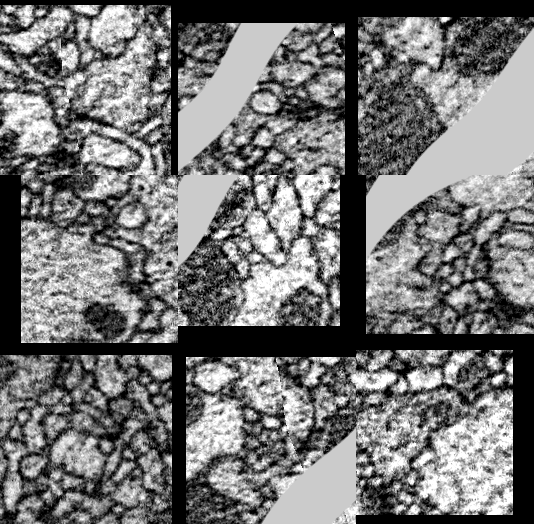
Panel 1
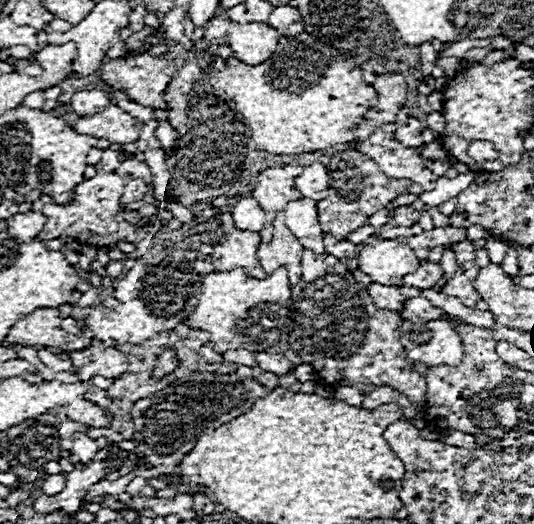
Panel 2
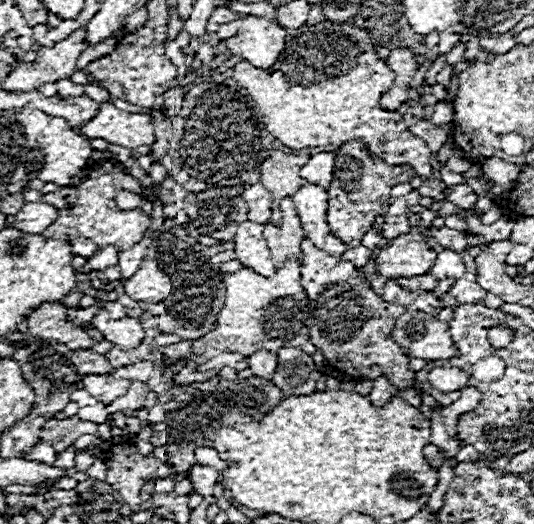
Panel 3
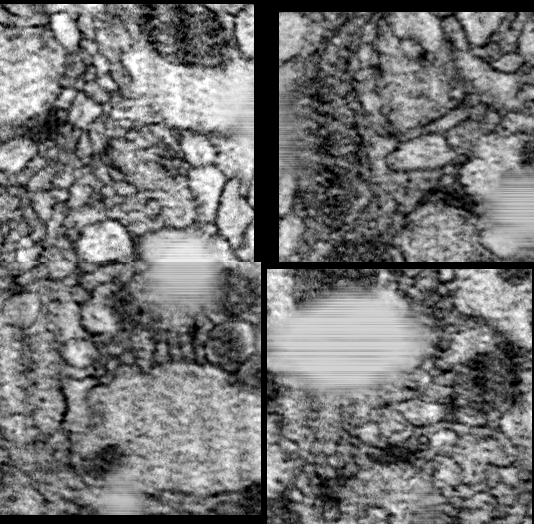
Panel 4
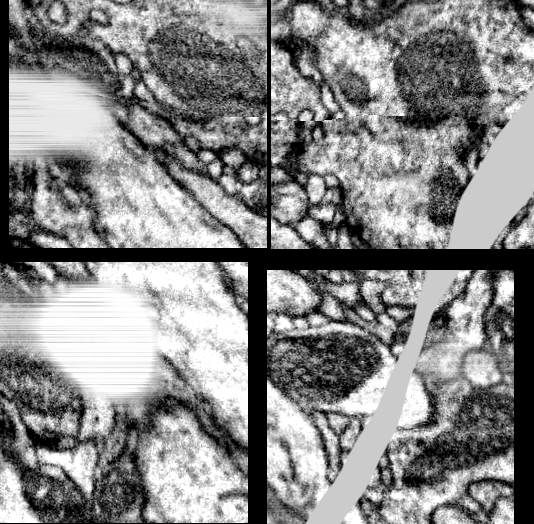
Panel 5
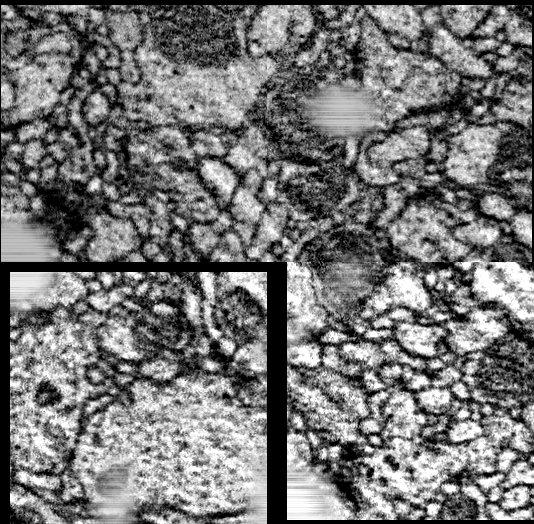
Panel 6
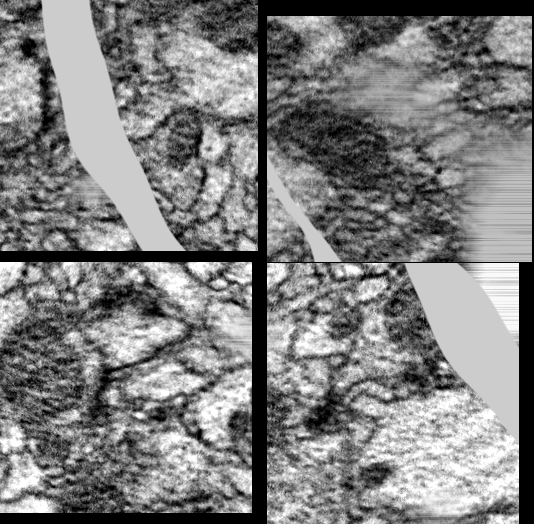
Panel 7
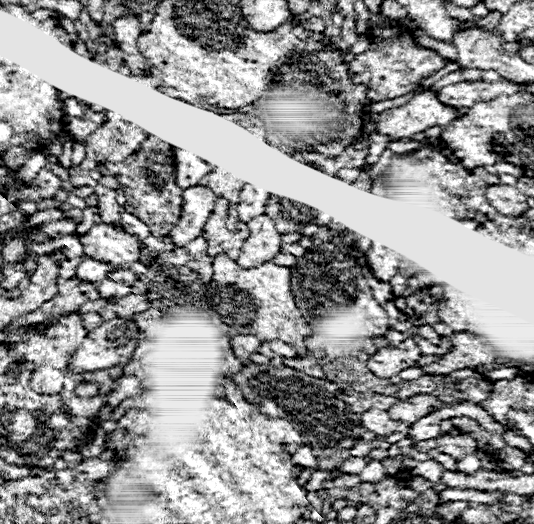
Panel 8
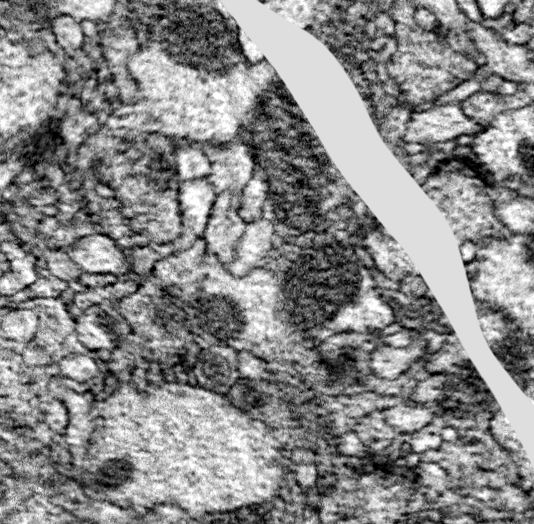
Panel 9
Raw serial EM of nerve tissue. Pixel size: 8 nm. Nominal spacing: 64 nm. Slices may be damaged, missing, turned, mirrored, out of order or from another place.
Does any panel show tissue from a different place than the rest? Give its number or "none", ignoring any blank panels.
5

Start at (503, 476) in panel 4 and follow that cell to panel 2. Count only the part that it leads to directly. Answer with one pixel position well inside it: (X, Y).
(54, 483)

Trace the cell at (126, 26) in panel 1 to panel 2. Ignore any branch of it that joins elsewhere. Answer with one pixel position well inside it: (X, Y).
(95, 34)

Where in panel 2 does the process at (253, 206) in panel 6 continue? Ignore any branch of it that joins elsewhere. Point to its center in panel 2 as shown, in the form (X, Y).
(284, 251)

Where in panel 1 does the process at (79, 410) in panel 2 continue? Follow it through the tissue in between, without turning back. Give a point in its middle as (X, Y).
(292, 74)

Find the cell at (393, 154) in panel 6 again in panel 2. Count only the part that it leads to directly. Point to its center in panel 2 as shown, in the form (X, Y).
(114, 125)

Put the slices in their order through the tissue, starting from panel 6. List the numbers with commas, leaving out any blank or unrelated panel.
6, 1, 4, 9, 3, 8, 7, 2

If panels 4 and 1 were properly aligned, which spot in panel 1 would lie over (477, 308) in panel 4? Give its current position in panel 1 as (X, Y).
(220, 449)

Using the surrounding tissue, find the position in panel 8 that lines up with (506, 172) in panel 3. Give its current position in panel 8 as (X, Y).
(7, 158)

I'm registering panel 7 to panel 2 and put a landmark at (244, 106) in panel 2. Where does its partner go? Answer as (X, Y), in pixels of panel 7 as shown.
(2, 338)

